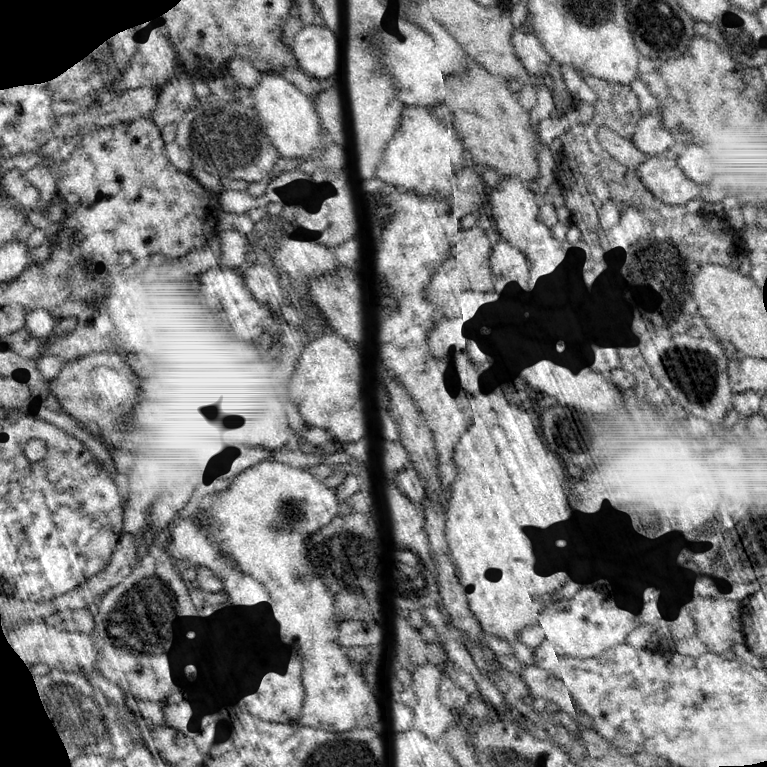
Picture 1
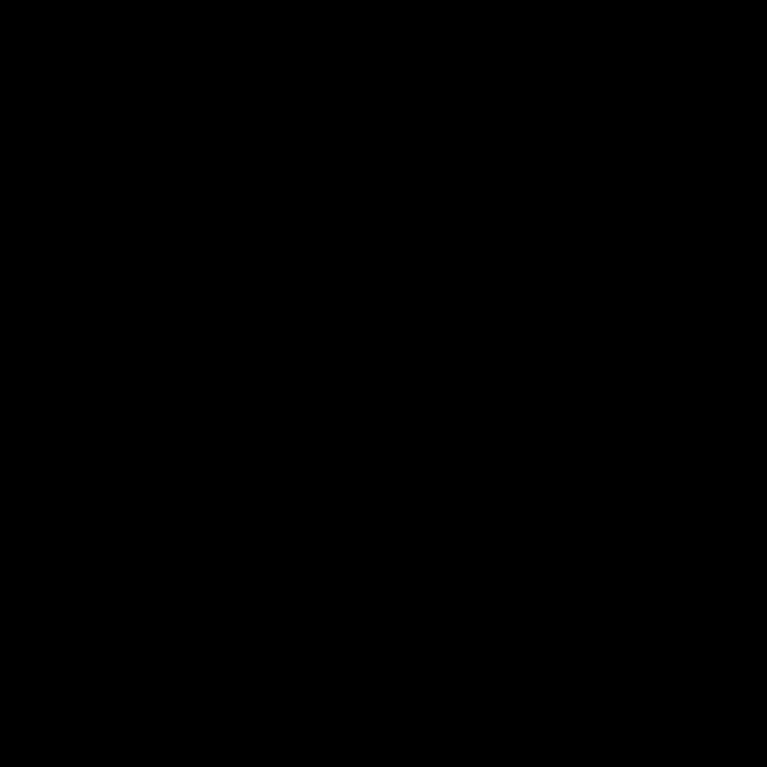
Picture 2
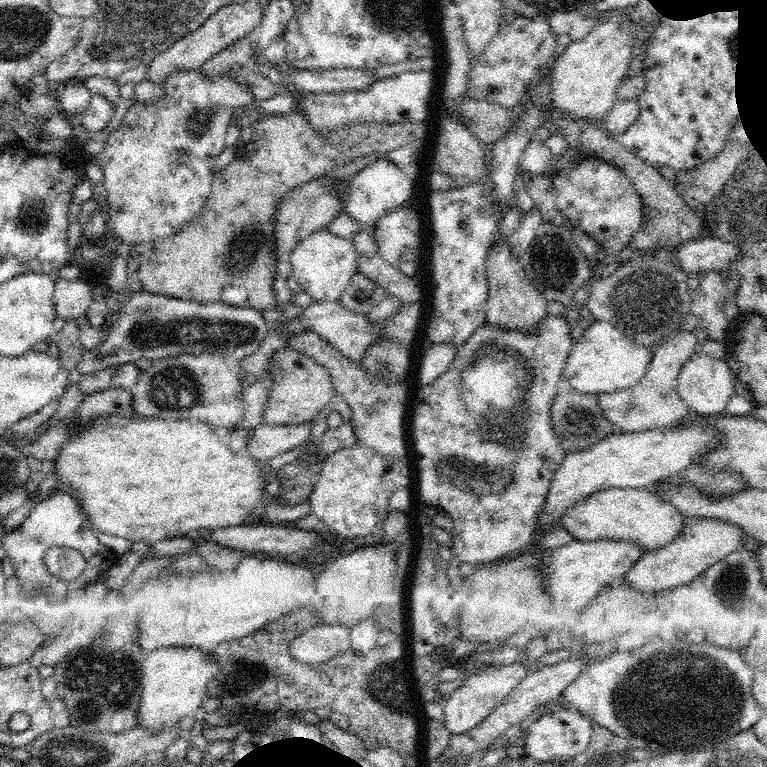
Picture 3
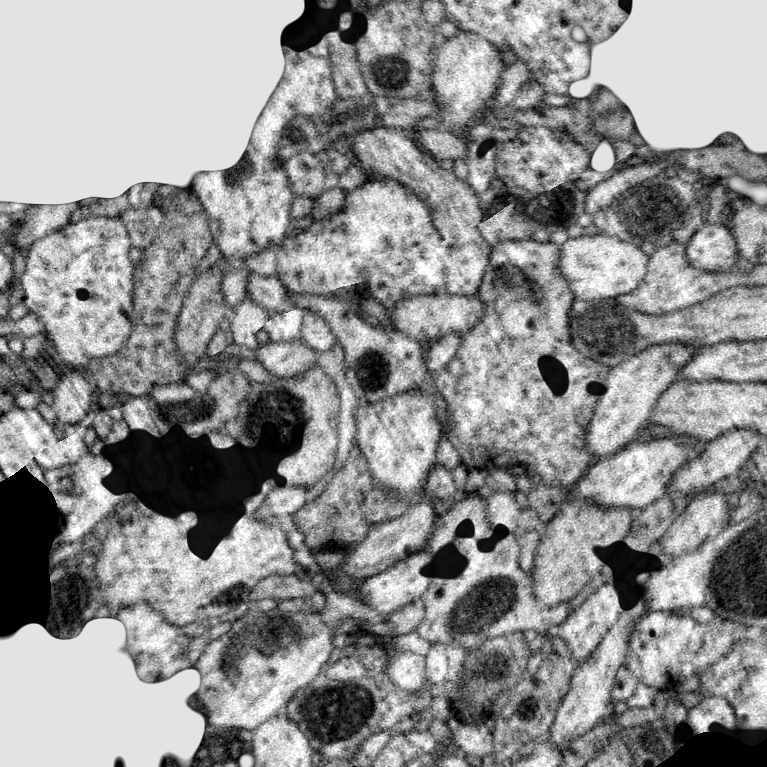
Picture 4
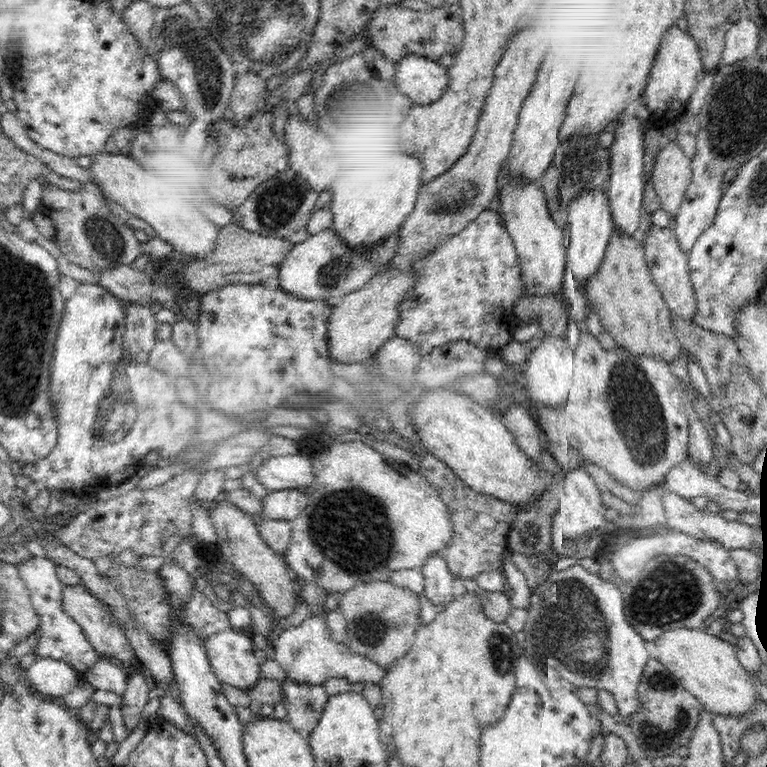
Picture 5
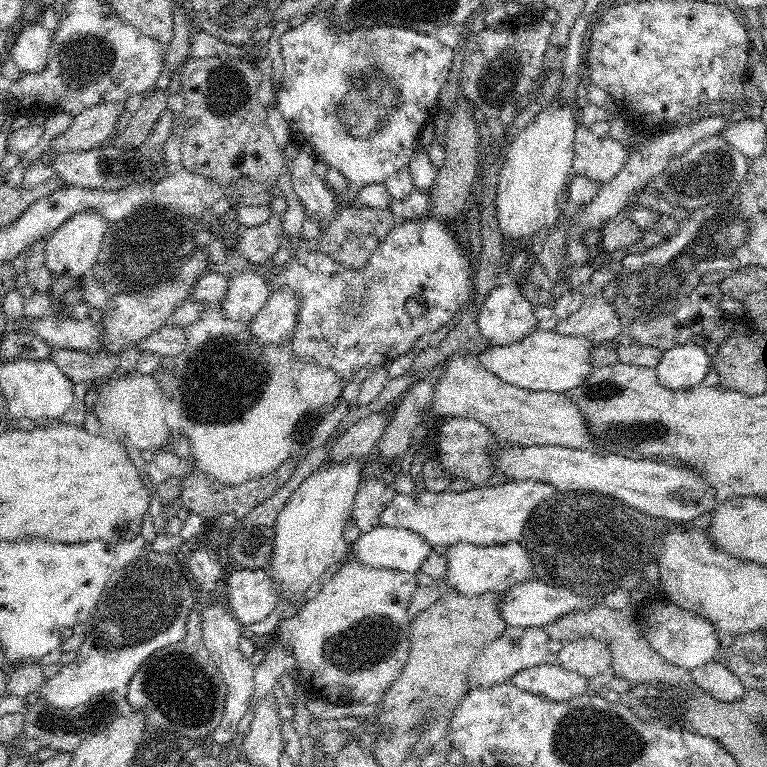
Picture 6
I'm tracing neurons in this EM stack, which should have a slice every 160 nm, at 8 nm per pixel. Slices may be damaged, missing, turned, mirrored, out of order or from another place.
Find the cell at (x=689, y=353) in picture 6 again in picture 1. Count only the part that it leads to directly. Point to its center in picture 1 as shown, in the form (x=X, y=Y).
(x=318, y=51)

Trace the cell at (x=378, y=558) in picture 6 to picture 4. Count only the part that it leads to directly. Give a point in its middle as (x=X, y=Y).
(x=504, y=511)

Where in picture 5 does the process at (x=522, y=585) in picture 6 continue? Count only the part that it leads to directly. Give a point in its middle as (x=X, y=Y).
(x=626, y=189)

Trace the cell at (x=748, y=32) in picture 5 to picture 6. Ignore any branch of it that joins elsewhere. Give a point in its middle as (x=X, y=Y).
(x=714, y=678)

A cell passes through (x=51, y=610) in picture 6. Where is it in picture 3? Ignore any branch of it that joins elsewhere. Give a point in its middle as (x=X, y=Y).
(x=57, y=522)

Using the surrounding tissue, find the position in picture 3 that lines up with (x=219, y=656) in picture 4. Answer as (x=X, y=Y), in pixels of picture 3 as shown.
(x=124, y=587)

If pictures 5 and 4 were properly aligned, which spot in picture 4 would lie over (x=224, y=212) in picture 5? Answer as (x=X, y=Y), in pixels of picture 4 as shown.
(x=475, y=177)

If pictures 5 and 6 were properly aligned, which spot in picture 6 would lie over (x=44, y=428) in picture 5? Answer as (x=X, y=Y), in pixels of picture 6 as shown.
(x=336, y=50)

